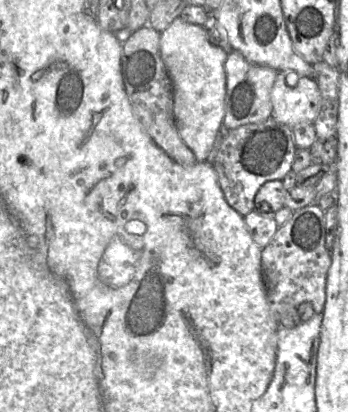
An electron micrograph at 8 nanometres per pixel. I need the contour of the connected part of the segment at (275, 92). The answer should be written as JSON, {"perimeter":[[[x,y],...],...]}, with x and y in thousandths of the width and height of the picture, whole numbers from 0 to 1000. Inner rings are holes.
{"perimeter":[[[842,172],[799,175],[776,233],[779,286],[836,311],[868,296],[899,299],[925,260],[925,233],[905,192],[859,184]]]}

